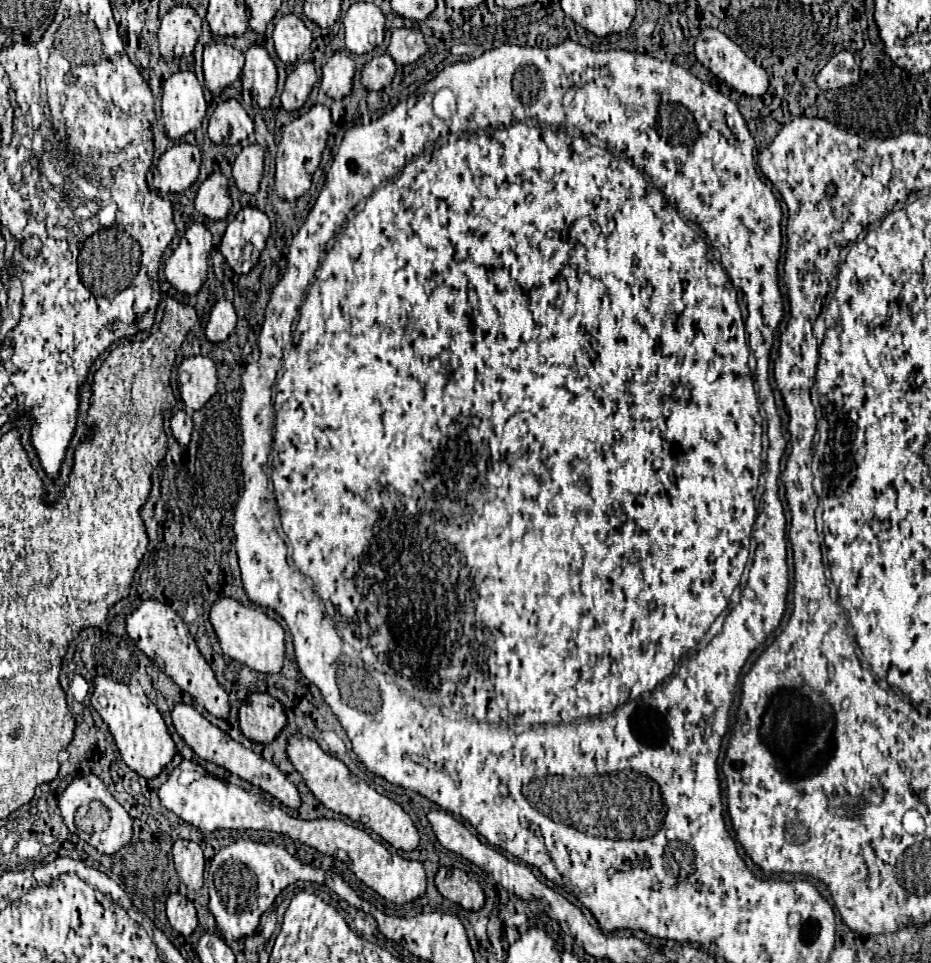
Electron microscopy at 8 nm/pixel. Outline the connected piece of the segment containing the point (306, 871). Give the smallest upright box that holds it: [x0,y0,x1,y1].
[210,840,364,938]

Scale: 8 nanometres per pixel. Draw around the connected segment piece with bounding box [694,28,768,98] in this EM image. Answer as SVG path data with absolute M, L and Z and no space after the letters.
M718 28L702 30L700 36L696 38L694 48L696 48L696 58L702 62L702 66L708 68L716 78L730 84L736 92L742 92L742 94L752 96L752 98L760 98L760 96L766 94L768 72L762 66L756 66L756 62L752 58L748 58L744 54L744 50L736 42L732 42L724 32L720 32Z

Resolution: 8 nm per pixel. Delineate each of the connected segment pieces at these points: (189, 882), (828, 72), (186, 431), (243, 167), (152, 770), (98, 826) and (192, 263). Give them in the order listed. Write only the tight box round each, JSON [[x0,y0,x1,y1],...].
[[172,838,204,890],[816,52,860,90],[170,410,192,446],[232,144,264,194],[90,676,176,778],[58,774,132,856],[164,222,212,294]]

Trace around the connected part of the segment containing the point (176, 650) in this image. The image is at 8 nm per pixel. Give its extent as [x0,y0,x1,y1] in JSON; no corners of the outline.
[126,600,228,718]

